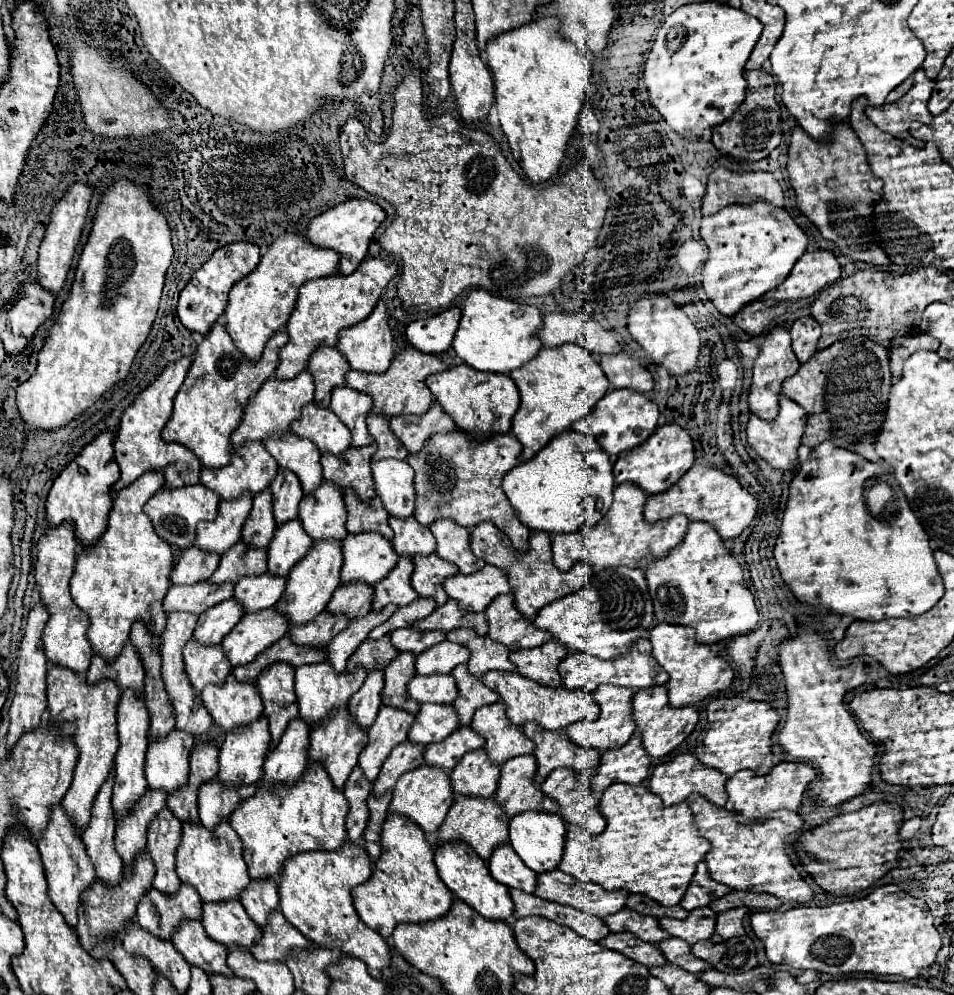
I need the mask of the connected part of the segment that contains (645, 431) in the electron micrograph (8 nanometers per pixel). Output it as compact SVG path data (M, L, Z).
M622 388L622 390L608 392L594 406L594 410L588 416L574 422L572 428L579 432L594 434L594 438L600 442L600 446L614 458L620 452L640 446L656 430L656 422L658 422L658 406L650 398L646 398L642 392Z

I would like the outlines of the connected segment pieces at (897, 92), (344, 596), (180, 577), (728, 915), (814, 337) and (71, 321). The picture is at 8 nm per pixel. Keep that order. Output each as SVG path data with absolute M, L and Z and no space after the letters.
M910 76L910 78L906 78L898 88L894 88L894 92L890 92L890 96L888 96L886 100L888 100L888 102L896 102L896 100L900 100L912 86L914 86L914 78Z
M366 582L342 584L338 586L338 590L334 590L334 596L326 610L332 614L346 614L352 620L372 610L372 596L374 588Z
M190 546L182 552L178 564L172 570L172 584L196 584L200 580L208 580L218 568L218 562L220 556L216 552Z
M732 908L732 910L726 910L726 912L720 912L716 916L716 930L712 934L712 942L718 944L718 942L724 942L724 940L730 940L734 936L742 936L744 934L744 926L742 926L742 918L746 916L746 908Z
M800 318L794 322L794 326L790 328L792 334L792 348L796 358L804 364L806 360L810 360L816 352L816 342L820 338L820 328L818 322L814 322L814 318Z
M118 178L112 182L98 202L92 230L82 248L70 294L38 352L36 374L16 388L18 410L26 422L26 432L34 428L52 430L66 426L128 374L134 356L148 338L150 326L156 318L164 276L172 256L174 248L168 222L152 206L146 190L128 178Z

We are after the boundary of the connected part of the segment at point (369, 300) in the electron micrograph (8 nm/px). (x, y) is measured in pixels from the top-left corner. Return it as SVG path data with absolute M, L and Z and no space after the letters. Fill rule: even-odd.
M366 256L362 264L352 274L332 274L326 278L316 278L300 286L300 294L296 300L296 308L286 324L288 342L280 350L280 364L276 368L276 376L286 380L298 376L312 352L320 346L336 346L338 344L338 332L346 326L354 326L356 322L362 322L370 316L376 302L380 300L386 284L396 274L396 262L392 258L378 258L378 256Z

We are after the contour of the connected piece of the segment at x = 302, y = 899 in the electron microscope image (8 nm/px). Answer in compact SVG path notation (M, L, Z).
M344 842L336 852L314 850L290 856L282 864L282 874L278 876L278 896L284 918L310 942L324 948L338 948L342 954L360 958L368 964L368 972L378 978L382 968L390 966L388 942L360 920L350 896L350 890L364 884L370 876L372 862L368 852L358 844Z

